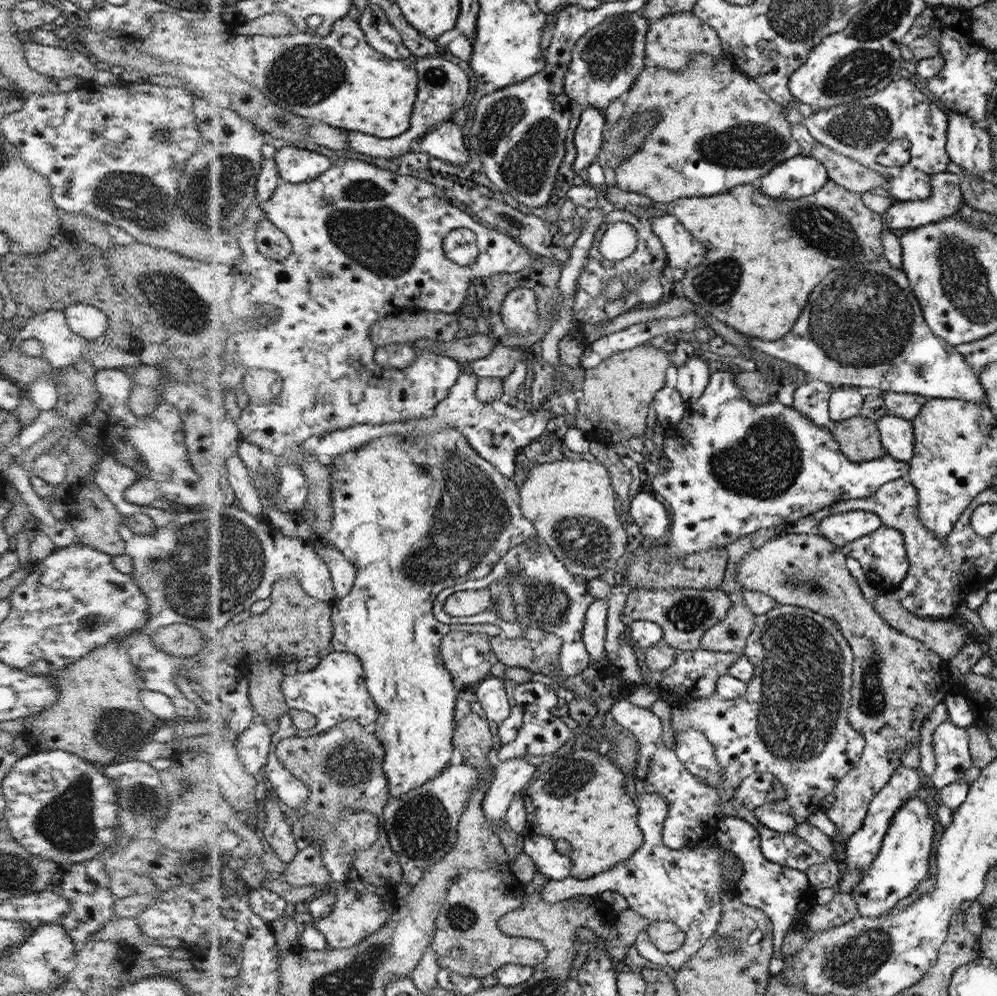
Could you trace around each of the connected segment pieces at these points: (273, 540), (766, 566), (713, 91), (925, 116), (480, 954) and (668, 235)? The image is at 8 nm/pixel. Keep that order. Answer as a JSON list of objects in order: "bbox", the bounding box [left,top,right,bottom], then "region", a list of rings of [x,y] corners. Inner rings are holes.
[{"bbox":[89,454,340,727],"region":[[[106,454],[89,476],[123,514],[119,529],[125,542],[125,554],[134,562],[131,577],[149,604],[150,616],[146,626],[125,641],[130,650],[130,660],[135,666],[136,681],[141,689],[167,694],[174,703],[179,720],[185,720],[193,727],[218,724],[214,710],[201,710],[184,696],[175,681],[182,667],[189,670],[189,676],[193,679],[210,678],[200,658],[180,658],[164,650],[156,650],[151,636],[159,628],[174,623],[198,628],[198,617],[235,618],[246,612],[254,602],[272,599],[275,586],[286,578],[296,578],[308,594],[336,606],[340,597],[334,586],[333,571],[312,542],[286,536],[267,522],[264,516],[257,518],[238,504],[188,507],[184,512],[172,512],[163,504],[132,504],[125,499],[124,491],[137,481],[138,475],[135,470]],[[138,512],[148,514],[156,523],[154,535],[138,535],[130,530],[127,520]]]},{"bbox":[734,532,946,838],"region":[[[787,532],[776,538],[770,538],[760,548],[748,553],[735,572],[737,576],[734,576],[743,590],[755,590],[770,595],[775,604],[799,606],[834,619],[853,649],[853,688],[848,719],[850,726],[866,738],[866,758],[861,758],[858,770],[850,769],[850,774],[845,774],[842,786],[838,786],[838,790],[833,792],[835,801],[827,816],[843,838],[849,838],[864,825],[873,799],[885,789],[898,766],[902,765],[901,758],[906,749],[912,745],[919,746],[926,718],[937,705],[944,702],[946,696],[944,682],[940,682],[942,680],[940,655],[921,640],[896,630],[885,621],[876,611],[876,607],[862,596],[856,578],[846,568],[846,557],[845,551],[825,538],[825,535],[818,535],[816,532],[808,534]]]},{"bbox":[615,55,800,207],"region":[[[694,55],[689,65],[678,72],[647,63],[642,69],[642,72],[636,77],[629,91],[626,92],[625,100],[625,115],[653,110],[653,112],[657,112],[661,116],[661,121],[658,121],[657,125],[652,127],[650,134],[648,134],[646,140],[644,140],[645,143],[642,144],[636,152],[632,153],[632,156],[629,156],[624,162],[621,162],[621,165],[617,166],[615,170],[616,185],[624,192],[643,194],[650,198],[650,200],[660,203],[662,207],[671,206],[675,199],[719,195],[738,185],[757,183],[759,179],[764,177],[765,174],[768,174],[776,165],[780,165],[781,162],[800,155],[798,142],[790,136],[791,124],[786,122],[787,116],[784,116],[783,107],[773,102],[773,99],[769,98],[769,95],[761,89],[759,83],[754,82],[749,75],[738,70],[738,68],[734,66],[734,63],[724,55],[718,58],[710,55]]]},{"bbox":[803,73,952,200],"region":[[[906,73],[880,93],[834,106],[833,109],[816,110],[803,119],[803,124],[820,144],[882,173],[887,178],[883,187],[893,199],[926,200],[933,194],[932,176],[946,172],[952,160],[947,147],[949,118],[934,104],[934,100],[934,97],[928,98],[922,90],[918,90]],[[897,139],[911,142],[909,161],[902,166],[882,166],[879,161],[881,150]]]},{"bbox":[432,866,548,978],"region":[[[510,866],[494,867],[488,870],[464,869],[458,876],[457,882],[449,888],[449,897],[444,903],[439,917],[437,918],[437,930],[432,948],[440,957],[440,966],[449,968],[458,974],[464,976],[475,976],[483,978],[490,976],[501,966],[520,964],[522,966],[541,965],[548,956],[547,947],[542,941],[530,938],[510,937],[500,930],[500,920],[514,909],[520,908],[524,897],[522,897],[524,887],[512,879],[510,875]],[[456,948],[464,950],[463,957],[452,958],[451,951]]]},{"bbox":[653,213,707,271],"region":[[[670,213],[653,218],[654,234],[664,245],[667,266],[688,271],[706,260],[707,248]]]}]

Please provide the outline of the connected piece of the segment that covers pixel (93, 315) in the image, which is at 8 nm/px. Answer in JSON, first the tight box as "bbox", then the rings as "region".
{"bbox":[64,303,108,342],"region":[[[70,303],[64,312],[68,327],[78,337],[88,342],[105,337],[108,318],[102,310],[86,303]]]}

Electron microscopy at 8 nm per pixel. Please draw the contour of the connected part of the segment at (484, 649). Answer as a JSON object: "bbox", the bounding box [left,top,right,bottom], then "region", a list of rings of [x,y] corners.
{"bbox":[443,631,499,688],"region":[[[454,631],[443,641],[446,666],[457,681],[472,688],[499,660],[491,649],[492,637],[486,633]]]}

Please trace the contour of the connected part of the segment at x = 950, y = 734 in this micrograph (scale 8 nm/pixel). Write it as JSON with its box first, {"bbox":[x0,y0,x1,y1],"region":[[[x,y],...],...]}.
{"bbox":[930,720,972,790],"region":[[[948,720],[935,728],[932,742],[937,765],[930,778],[936,790],[942,790],[950,783],[960,781],[972,766],[968,730]]]}

